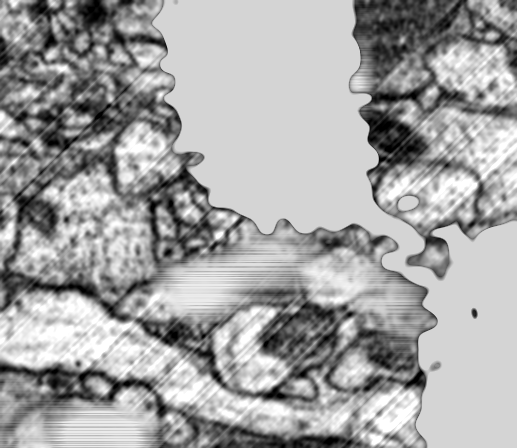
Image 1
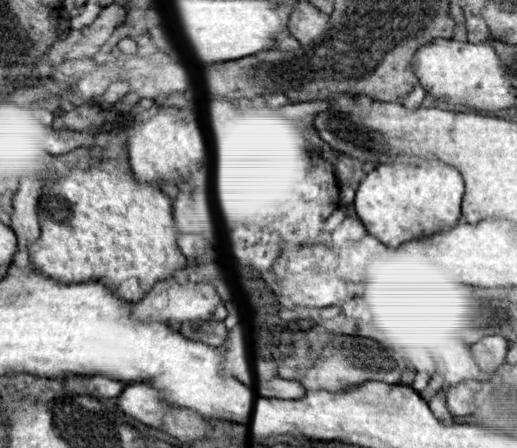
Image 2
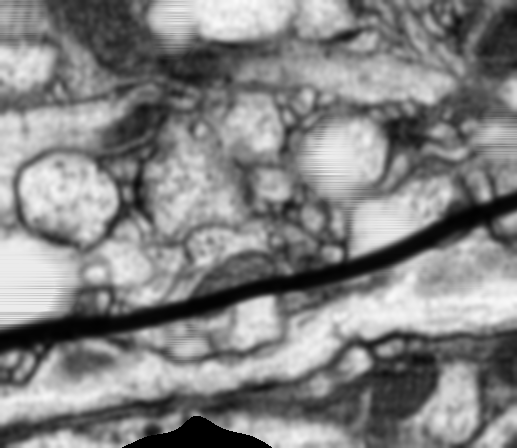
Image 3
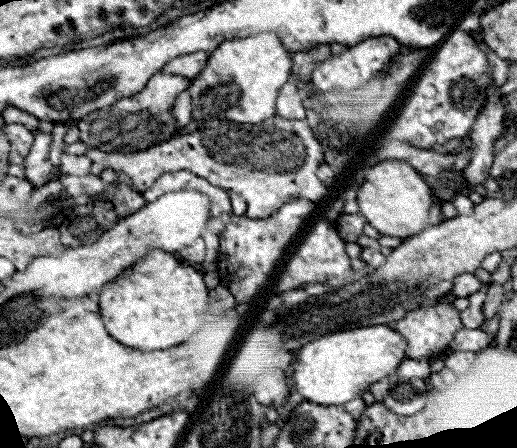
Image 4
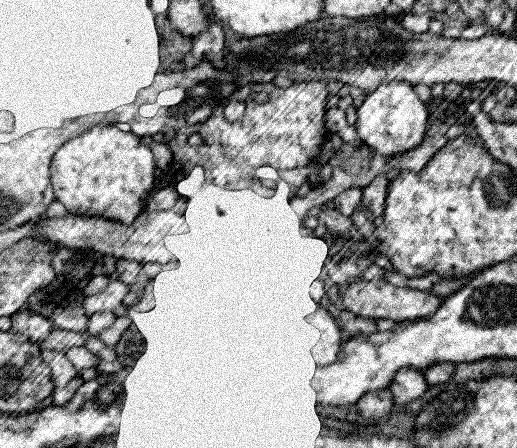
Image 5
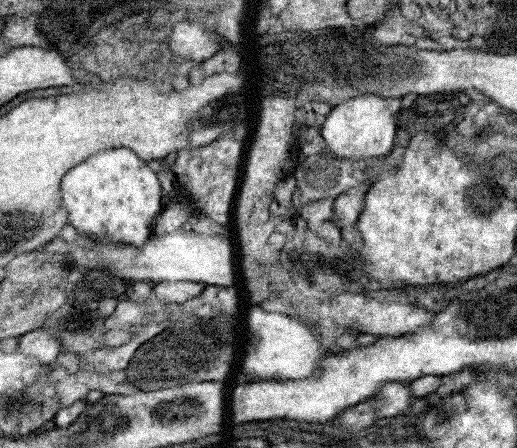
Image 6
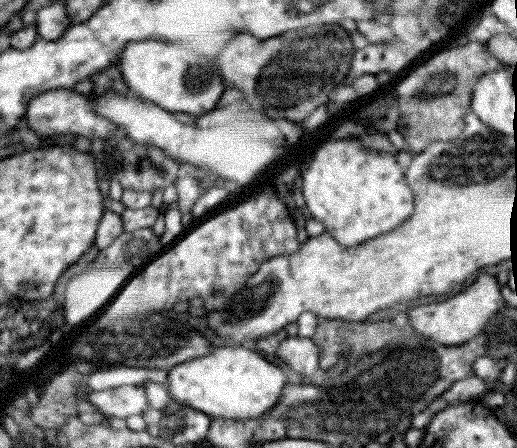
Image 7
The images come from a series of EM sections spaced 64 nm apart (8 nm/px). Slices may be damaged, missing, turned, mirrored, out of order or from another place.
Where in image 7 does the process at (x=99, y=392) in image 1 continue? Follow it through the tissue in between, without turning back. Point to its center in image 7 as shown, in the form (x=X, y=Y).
(x=28, y=36)

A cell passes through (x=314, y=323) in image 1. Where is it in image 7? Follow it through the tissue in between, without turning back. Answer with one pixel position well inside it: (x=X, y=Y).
(x=174, y=76)

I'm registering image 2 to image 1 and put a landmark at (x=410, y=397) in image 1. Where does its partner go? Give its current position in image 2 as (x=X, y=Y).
(x=397, y=399)

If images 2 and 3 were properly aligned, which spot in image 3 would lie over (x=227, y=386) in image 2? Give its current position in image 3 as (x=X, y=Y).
(x=272, y=351)

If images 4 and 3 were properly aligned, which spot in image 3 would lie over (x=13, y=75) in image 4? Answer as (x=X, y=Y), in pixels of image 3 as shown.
(x=40, y=413)

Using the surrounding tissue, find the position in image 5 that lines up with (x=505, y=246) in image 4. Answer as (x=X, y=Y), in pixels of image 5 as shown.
(x=462, y=40)

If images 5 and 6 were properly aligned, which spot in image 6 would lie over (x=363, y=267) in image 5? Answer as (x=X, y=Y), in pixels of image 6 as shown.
(x=335, y=281)

